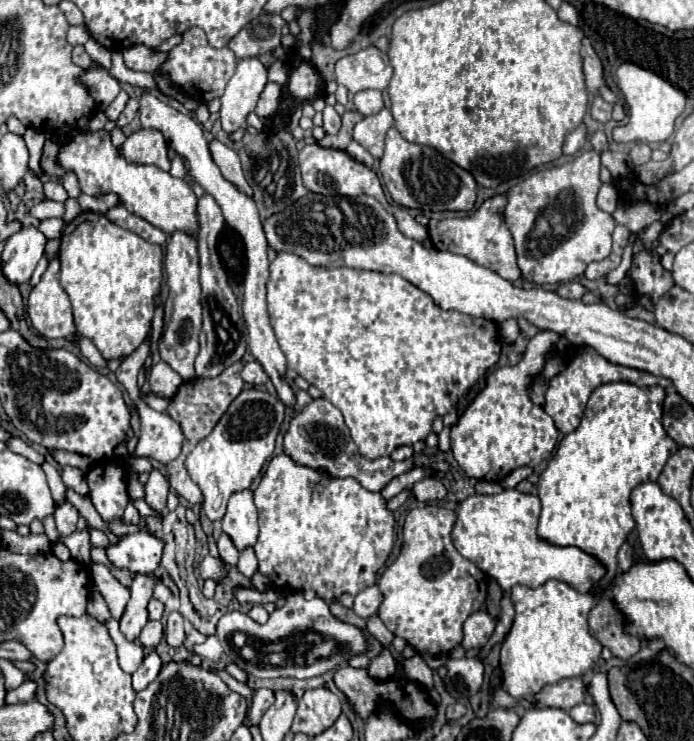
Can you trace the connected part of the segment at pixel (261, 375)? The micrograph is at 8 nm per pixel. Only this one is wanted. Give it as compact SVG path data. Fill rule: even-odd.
M250 361L242 369L242 379L246 383L254 385L254 387L260 387L260 385L264 385L268 381L268 375L264 373L264 369L262 369L262 365L258 361Z

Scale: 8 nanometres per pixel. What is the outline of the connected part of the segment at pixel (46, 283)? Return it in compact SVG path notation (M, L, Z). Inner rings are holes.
M54 257L48 263L48 269L42 275L40 283L30 291L28 315L34 329L46 339L58 339L70 335L78 337L72 305L68 301L68 295L58 283L58 275L60 275L60 263L58 257Z

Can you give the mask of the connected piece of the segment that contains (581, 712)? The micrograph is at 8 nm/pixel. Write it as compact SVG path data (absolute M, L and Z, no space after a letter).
M580 703L576 707L570 709L570 717L576 721L576 723L594 723L596 721L596 713L594 713L594 707L592 705L586 705L586 703Z

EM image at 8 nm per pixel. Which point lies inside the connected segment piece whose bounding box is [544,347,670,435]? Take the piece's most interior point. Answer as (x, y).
(567, 394)

